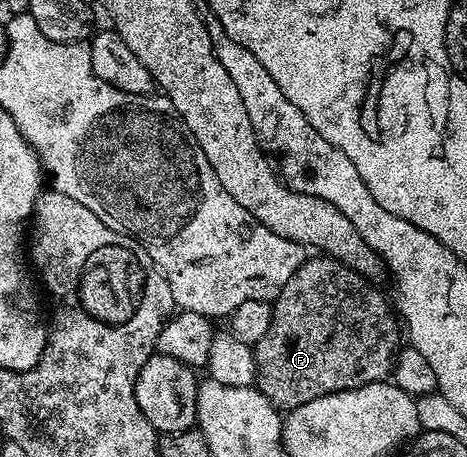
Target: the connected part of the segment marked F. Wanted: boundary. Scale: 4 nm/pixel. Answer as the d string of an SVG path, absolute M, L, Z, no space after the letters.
M312 255L290 275L290 283L272 302L270 331L258 339L256 355L256 383L270 403L281 411L291 411L318 399L322 395L343 389L357 389L366 383L389 380L393 364L402 342L402 325L393 306L375 289L373 282L335 257Z

